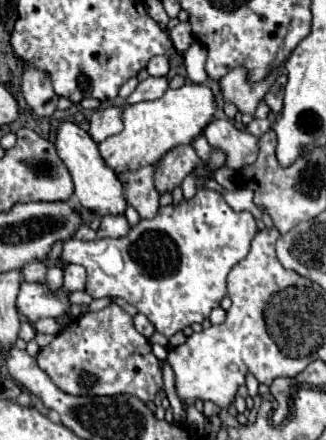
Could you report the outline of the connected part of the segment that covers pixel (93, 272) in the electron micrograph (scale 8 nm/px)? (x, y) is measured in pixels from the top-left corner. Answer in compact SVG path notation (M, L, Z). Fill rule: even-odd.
M200 187L194 199L182 201L180 205L162 207L154 219L142 219L122 239L66 241L62 247L60 261L64 265L76 263L86 269L88 295L92 295L94 299L122 297L140 313L144 313L156 325L158 333L172 337L176 331L182 331L192 323L202 323L204 319L208 319L214 307L220 307L220 301L228 295L226 275L240 259L246 257L246 253L250 251L250 241L256 235L256 231L258 227L252 213L248 211L236 213L218 191Z

